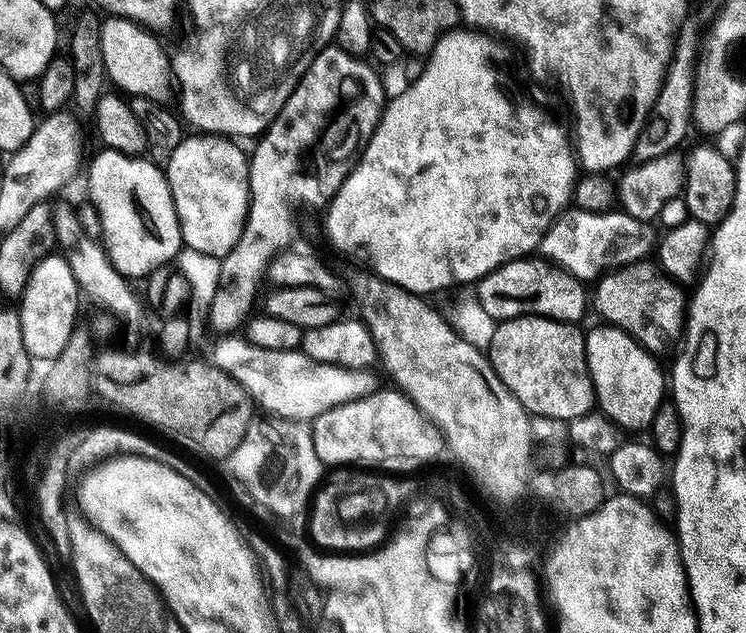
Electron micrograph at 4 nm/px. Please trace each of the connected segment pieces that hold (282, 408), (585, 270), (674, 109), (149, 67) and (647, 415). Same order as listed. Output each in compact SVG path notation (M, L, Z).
M224 334L212 344L210 363L225 372L235 384L248 393L253 405L265 408L265 413L282 420L311 422L326 410L354 402L377 391L378 384L368 370L338 368L305 356L303 351L279 352L251 344L243 335Z
M565 210L557 216L542 238L538 249L543 259L563 268L581 282L592 282L604 275L606 270L615 270L625 264L643 261L648 251L653 251L654 236L647 223L627 216L622 210L607 212L581 212Z
M688 48L685 52L673 51L672 60L668 63L668 70L664 74L664 81L656 102L652 106L651 115L645 120L643 128L636 133L634 156L637 161L653 160L664 156L668 152L676 152L679 144L688 136L688 124L693 123L692 95L696 81L697 49Z
M109 15L100 26L101 58L107 79L121 93L129 97L147 96L160 98L170 88L170 56L159 44L157 37L142 24L128 20L124 16Z
M611 326L600 327L604 328L596 328L592 333L589 331L584 338L588 373L596 392L595 407L625 433L647 429L658 406L666 400L665 369L663 372L659 362L652 357L653 353L629 332Z

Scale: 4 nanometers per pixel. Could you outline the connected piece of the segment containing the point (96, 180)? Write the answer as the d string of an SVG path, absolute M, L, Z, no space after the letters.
M100 150L88 170L87 199L98 210L98 218L102 218L102 247L108 253L108 260L125 278L148 276L182 252L180 219L172 201L168 178L161 169L159 172L155 167L159 168L148 158Z

